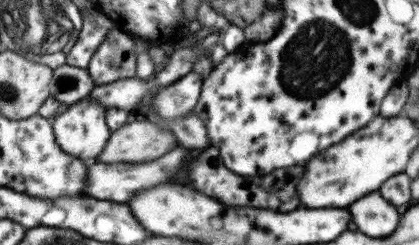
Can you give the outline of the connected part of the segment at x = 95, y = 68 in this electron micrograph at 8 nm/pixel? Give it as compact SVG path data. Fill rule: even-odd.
M110 29L96 50L87 68L98 85L134 77L133 36Z

